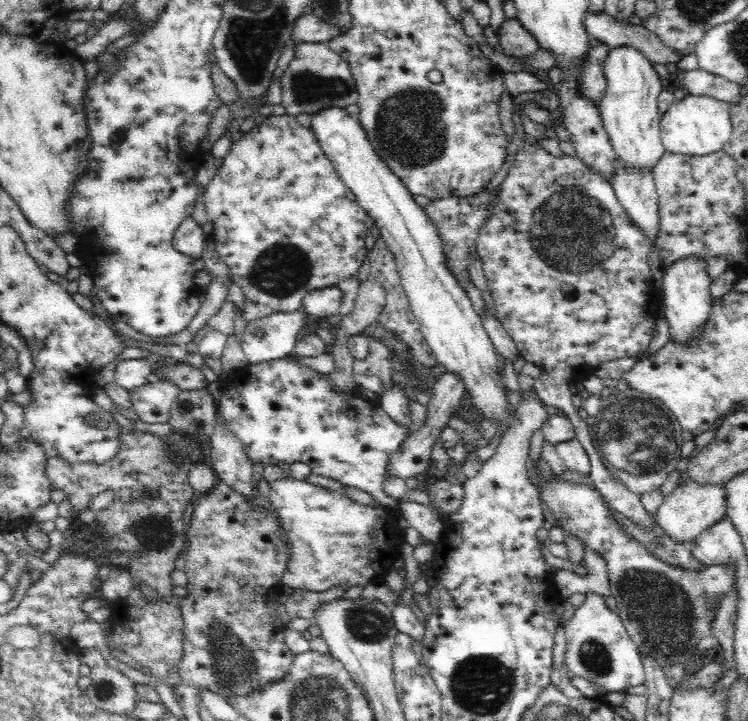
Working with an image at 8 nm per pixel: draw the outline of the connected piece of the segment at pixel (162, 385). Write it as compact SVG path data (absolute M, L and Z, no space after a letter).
M150 380L140 388L130 391L132 410L142 422L148 422L148 424L168 422L171 406L180 391L172 381Z

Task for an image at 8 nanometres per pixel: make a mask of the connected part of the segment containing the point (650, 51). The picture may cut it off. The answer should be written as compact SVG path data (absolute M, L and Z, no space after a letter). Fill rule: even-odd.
M586 11L583 23L591 38L599 39L610 48L634 47L646 55L651 63L677 65L681 60L680 53L664 46L654 33L642 25L622 23L606 14L606 11Z

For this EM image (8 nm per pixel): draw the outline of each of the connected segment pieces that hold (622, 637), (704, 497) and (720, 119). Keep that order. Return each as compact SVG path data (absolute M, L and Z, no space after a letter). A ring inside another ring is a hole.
M586 592L585 601L563 626L566 636L565 664L571 677L584 678L599 696L624 693L630 687L644 685L646 672L638 648L632 643L615 611L606 607L602 596Z
M693 480L684 482L684 484L667 490L663 502L660 503L654 514L655 524L674 542L690 544L701 532L725 517L725 502L725 483L698 484Z
M686 94L681 100L675 100L661 116L662 144L665 151L674 154L704 156L723 150L730 140L732 123L728 103L709 96Z

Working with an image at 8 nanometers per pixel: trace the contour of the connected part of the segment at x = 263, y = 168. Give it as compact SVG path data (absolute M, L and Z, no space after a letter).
M290 114L272 115L260 125L235 137L231 149L224 157L224 163L216 172L212 181L205 187L202 198L208 213L208 220L214 225L214 230L209 240L216 244L216 252L224 264L230 268L232 280L240 286L244 293L244 306L238 310L246 322L256 321L278 312L292 312L301 310L302 302L306 294L313 290L320 290L326 286L338 286L339 282L356 276L364 258L366 258L365 240L367 229L363 221L367 213L356 204L346 198L347 186L339 178L332 162L316 141L314 133L308 127L299 125L296 117Z

